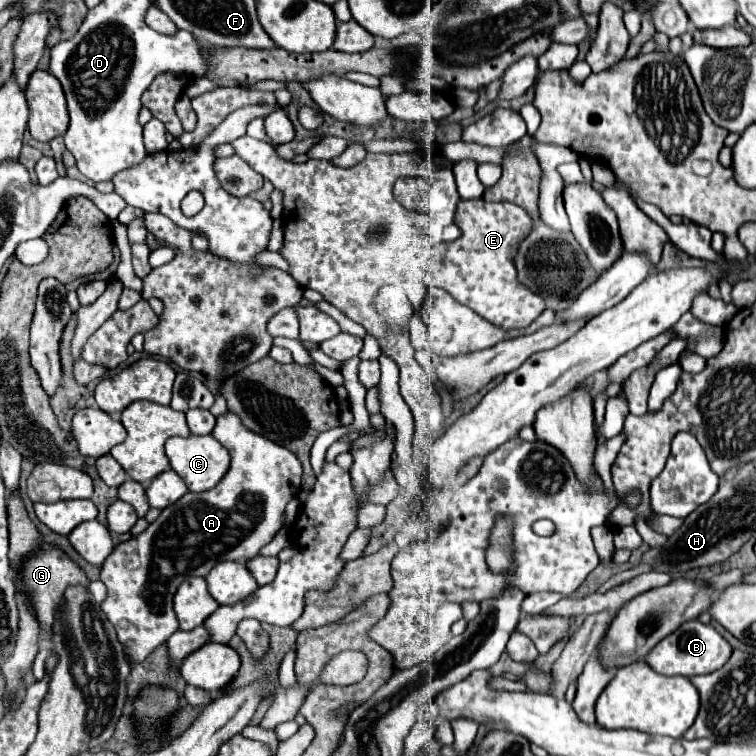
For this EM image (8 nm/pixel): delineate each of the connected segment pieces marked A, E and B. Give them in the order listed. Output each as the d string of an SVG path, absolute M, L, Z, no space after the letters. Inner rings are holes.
M224 412L216 416L216 426L212 436L228 448L232 456L230 470L226 476L210 490L198 494L184 494L174 506L168 506L160 512L160 516L138 536L132 536L126 542L116 544L112 554L100 566L100 580L106 584L108 594L100 604L102 612L114 624L122 650L132 666L144 662L160 644L164 644L172 632L178 630L178 620L172 610L172 596L176 594L182 578L190 576L206 576L210 572L210 564L224 560L252 560L258 552L276 536L282 528L282 514L290 500L300 494L300 478L302 464L288 450L264 436L250 432L242 420L234 412Z
M460 200L456 224L464 230L462 238L440 244L432 252L428 282L450 292L458 302L500 328L526 328L532 324L546 304L526 286L518 284L514 256L518 244L528 236L532 224L524 208L516 204L486 204L484 200Z
M700 620L684 622L676 632L666 636L650 654L646 656L646 662L664 676L696 676L696 674L710 674L718 668L722 668L732 656L732 646L722 638L710 624L702 624Z

